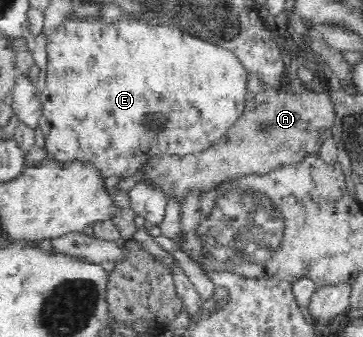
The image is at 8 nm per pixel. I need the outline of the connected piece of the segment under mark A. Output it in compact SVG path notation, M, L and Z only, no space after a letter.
M313 86L299 94L275 91L255 109L245 108L241 117L215 144L192 154L162 153L145 165L142 179L151 178L155 184L178 199L190 190L209 191L221 182L245 174L268 174L321 149L324 138L332 135L335 109L329 93Z

